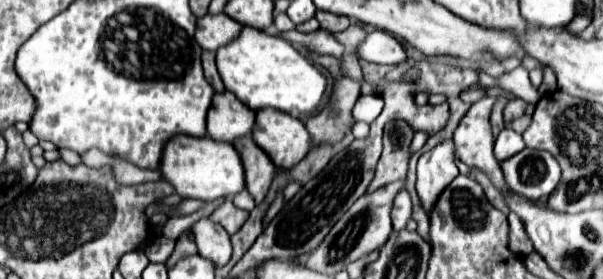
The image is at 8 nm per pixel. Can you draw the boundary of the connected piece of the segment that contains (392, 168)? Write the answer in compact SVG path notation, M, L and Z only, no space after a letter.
M394 122L384 128L384 152L376 166L376 176L370 182L366 192L374 192L386 184L404 180L408 160L410 160L410 142L414 132L404 122Z

